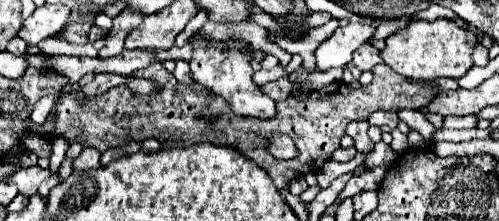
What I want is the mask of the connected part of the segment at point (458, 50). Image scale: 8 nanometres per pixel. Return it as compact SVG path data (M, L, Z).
M438 18L434 22L414 20L404 30L386 38L386 48L380 52L382 62L394 72L410 80L436 80L436 78L462 78L472 68L474 32L456 26L452 20Z

